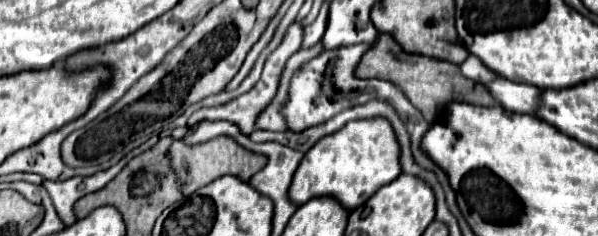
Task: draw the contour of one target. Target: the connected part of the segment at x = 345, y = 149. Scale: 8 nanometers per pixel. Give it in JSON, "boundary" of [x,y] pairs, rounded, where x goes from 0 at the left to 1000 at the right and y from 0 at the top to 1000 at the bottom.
{"boundary":[[[614,504],[570,538],[557,572],[533,589],[503,674],[490,767],[483,784],[480,835],[490,843],[490,869],[503,877],[527,835],[554,835],[570,860],[574,886],[590,894],[614,860],[624,809],[654,775],[671,742],[667,699],[667,623],[664,589],[640,504]]]}

